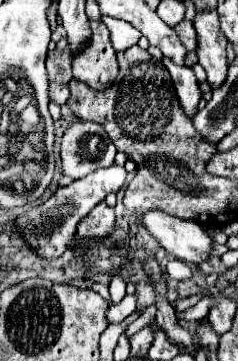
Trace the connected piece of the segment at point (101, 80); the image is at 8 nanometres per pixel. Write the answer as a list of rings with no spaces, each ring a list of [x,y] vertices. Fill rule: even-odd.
[[[91,20],[89,28],[93,42],[89,42],[89,50],[81,50],[81,54],[73,58],[73,78],[89,84],[95,90],[105,90],[113,84],[119,64],[115,60],[107,26],[99,20]]]

